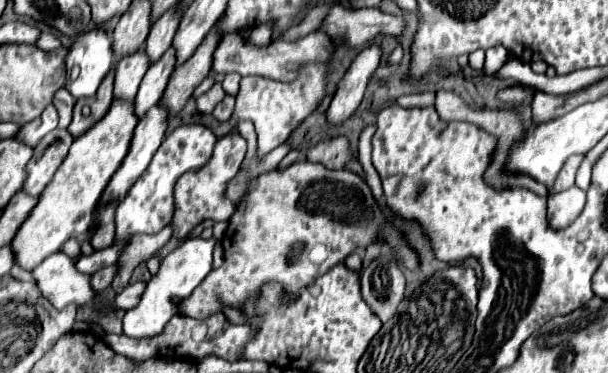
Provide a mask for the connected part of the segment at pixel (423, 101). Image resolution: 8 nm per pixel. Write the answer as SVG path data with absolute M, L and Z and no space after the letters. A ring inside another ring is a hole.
M423 91L423 93L411 93L411 95L401 95L397 99L401 107L427 107L435 103L435 91Z

